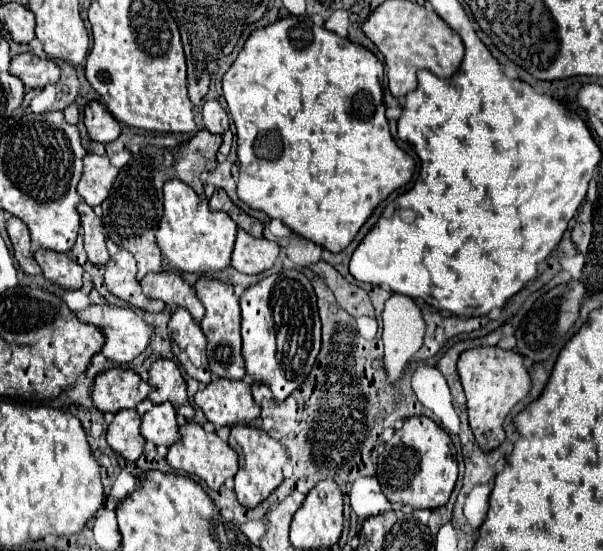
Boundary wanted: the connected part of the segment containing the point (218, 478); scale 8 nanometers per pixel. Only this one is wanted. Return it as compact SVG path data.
M190 422L190 424L180 426L180 434L182 434L180 440L170 446L168 456L166 456L166 462L174 470L198 476L212 490L218 490L228 478L234 478L234 474L238 472L238 456L228 446L228 442L224 442L216 432L206 432L202 426Z

